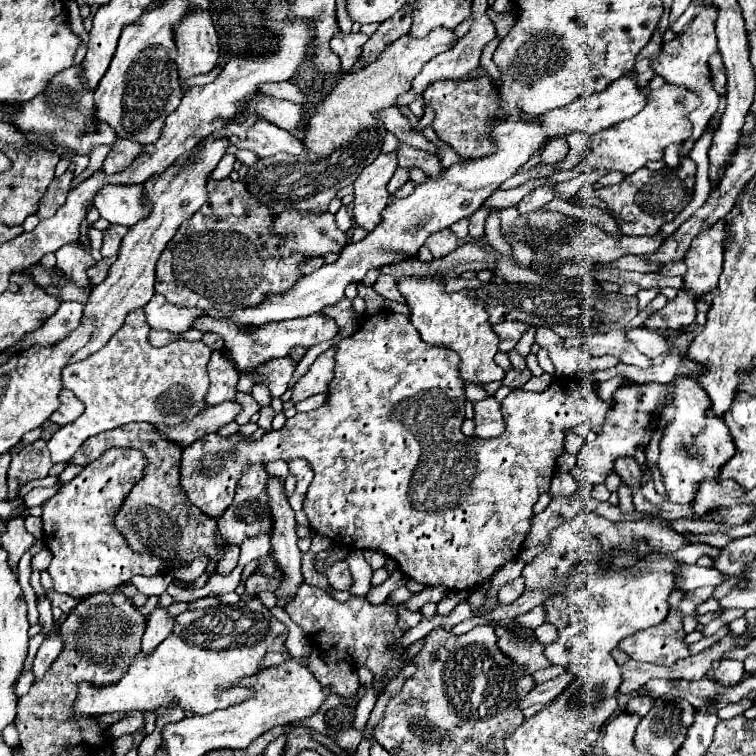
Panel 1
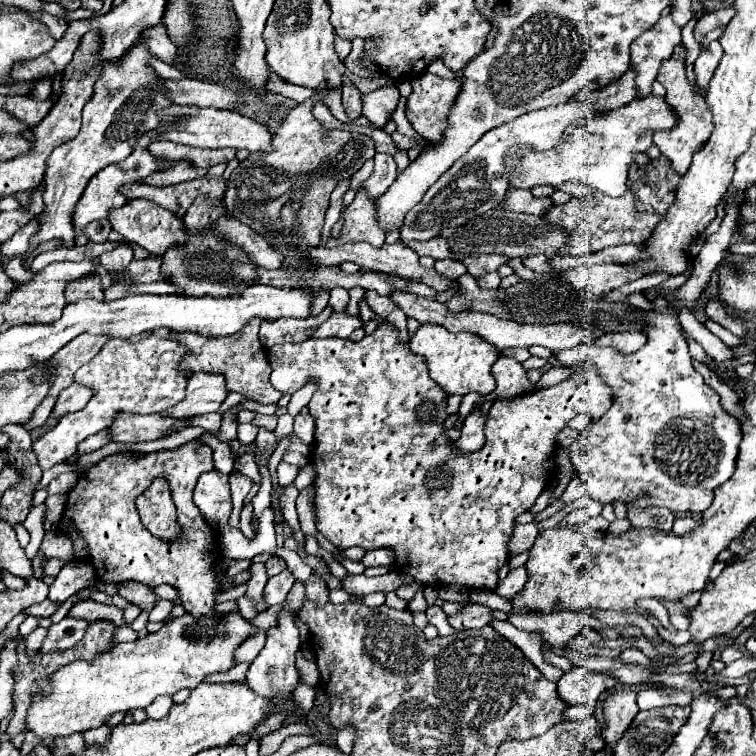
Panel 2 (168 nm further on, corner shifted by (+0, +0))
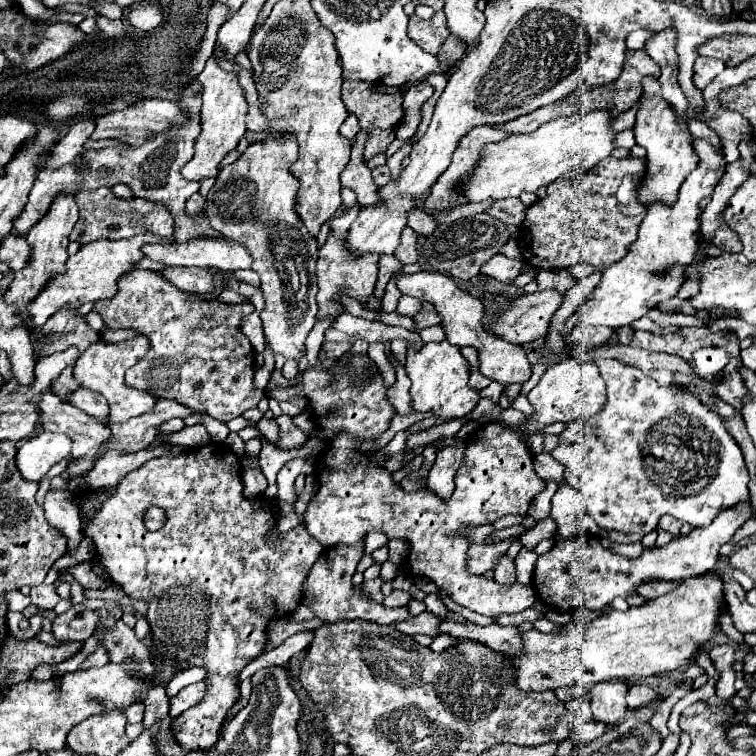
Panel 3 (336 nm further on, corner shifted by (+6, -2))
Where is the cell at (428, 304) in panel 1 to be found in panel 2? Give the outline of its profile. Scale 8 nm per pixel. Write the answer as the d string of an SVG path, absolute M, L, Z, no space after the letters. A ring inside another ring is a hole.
M421 324L417 334L409 340L409 348L411 348L411 352L425 358L429 376L447 394L465 396L469 392L477 392L481 396L487 396L495 390L495 378L491 374L491 366L499 358L499 352L493 344L485 342L483 338L479 338L475 334L469 334L469 332L451 334L443 326Z

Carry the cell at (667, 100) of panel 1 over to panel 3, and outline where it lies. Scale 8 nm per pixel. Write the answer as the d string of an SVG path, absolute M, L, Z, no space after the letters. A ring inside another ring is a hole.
M597 110L585 116L571 114L539 126L537 132L513 134L505 142L489 144L477 164L479 170L465 182L463 192L469 202L483 202L487 198L501 200L521 196L523 192L537 192L537 188L555 182L575 168L589 172L615 150L617 132L613 130L613 122L615 116L609 110Z

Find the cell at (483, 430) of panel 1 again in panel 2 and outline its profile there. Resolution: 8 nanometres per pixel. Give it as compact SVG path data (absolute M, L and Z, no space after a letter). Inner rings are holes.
M477 410L465 418L463 428L461 428L461 438L455 442L455 446L463 454L471 454L471 452L477 452L479 448L483 448L483 444L485 444L485 434L483 434L485 420L487 418L481 414L481 410Z

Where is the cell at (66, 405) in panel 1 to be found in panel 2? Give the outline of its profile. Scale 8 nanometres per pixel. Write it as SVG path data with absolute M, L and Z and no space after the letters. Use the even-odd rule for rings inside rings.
M71 384L69 388L65 388L59 398L57 398L57 404L55 404L55 410L53 410L53 416L55 418L61 418L69 412L77 412L77 410L83 410L87 406L87 402L91 400L93 392L91 388L87 386L81 386L81 384Z

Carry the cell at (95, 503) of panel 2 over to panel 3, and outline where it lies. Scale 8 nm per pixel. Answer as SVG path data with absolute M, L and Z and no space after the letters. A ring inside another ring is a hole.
M211 442L193 452L153 458L129 472L117 488L105 490L105 500L99 502L97 514L85 522L83 534L91 538L99 564L109 580L121 586L131 598L153 602L147 612L151 634L157 634L161 642L173 646L181 668L205 666L209 670L205 698L179 716L181 734L177 734L177 742L185 752L207 750L217 744L227 710L239 700L237 674L261 654L267 622L275 614L277 618L289 616L301 604L301 582L309 566L323 552L323 546L305 528L291 530L279 542L267 544L267 530L273 528L271 510L273 502L267 498L263 502L243 498L239 458L229 446ZM153 504L167 510L167 524L157 532L149 532L143 526L143 510Z

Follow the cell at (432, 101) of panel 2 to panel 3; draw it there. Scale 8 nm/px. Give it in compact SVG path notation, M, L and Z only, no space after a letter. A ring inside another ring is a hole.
M419 82L405 92L403 120L397 126L397 138L399 140L409 140L415 134L415 130L421 122L421 108L433 96L433 92L435 92L435 88L425 84L425 82Z

